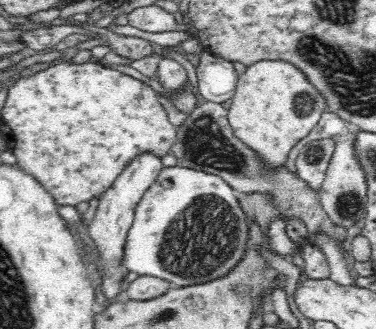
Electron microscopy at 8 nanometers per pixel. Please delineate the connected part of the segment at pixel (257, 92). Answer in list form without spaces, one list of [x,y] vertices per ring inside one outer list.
[[[281,58],[256,60],[238,75],[228,120],[235,136],[257,152],[267,166],[285,164],[287,153],[301,141],[327,110],[325,96],[309,82],[299,66]]]

